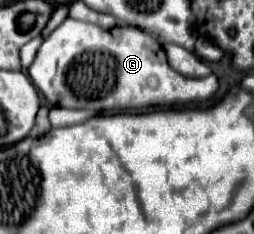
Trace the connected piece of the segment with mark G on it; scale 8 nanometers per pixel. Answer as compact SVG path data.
M70 17L60 27L56 27L48 39L44 39L34 63L28 69L28 75L36 85L36 89L48 99L50 105L60 105L68 109L90 109L90 111L178 107L192 101L208 101L218 91L216 75L192 79L174 71L166 61L166 53L162 45L150 33L144 33L136 27L112 27L106 31L94 23L76 21Z

